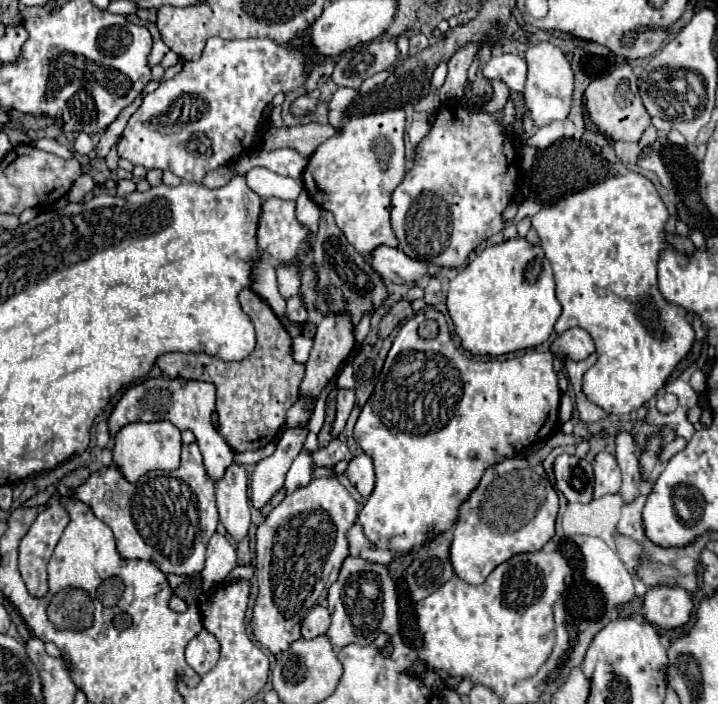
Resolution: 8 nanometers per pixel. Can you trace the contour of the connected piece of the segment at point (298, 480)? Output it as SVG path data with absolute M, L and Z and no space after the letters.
M302 450L298 454L298 458L294 460L294 464L290 466L288 470L288 476L286 476L286 492L292 494L296 488L302 488L302 486L308 486L312 480L314 480L314 470L316 470L316 464L312 460L312 452L308 450Z

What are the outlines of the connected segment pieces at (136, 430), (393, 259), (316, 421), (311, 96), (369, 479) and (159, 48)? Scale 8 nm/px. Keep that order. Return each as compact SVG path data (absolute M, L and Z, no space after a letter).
M136 422L126 424L116 436L114 436L114 448L112 448L112 460L116 468L124 474L128 482L136 482L140 476L144 476L150 470L176 470L180 464L180 430L170 422Z
M376 246L368 256L372 268L394 284L414 284L426 276L426 264L408 258L402 250L390 246Z
M333 380L329 382L326 387L322 390L320 396L318 397L313 414L309 420L308 428L309 431L318 434L324 424L325 420L325 402L328 394L333 390L337 389L338 386Z
M314 90L314 92L306 92L306 94L298 96L298 98L292 102L290 112L292 112L296 118L314 114L314 112L316 112L316 106L318 106L318 98L320 98L320 92L318 92L318 90Z
M360 454L356 458L350 460L348 464L348 480L352 486L356 486L356 490L368 498L374 490L374 466L372 466L372 458L366 454Z
M162 40L154 42L154 46L152 46L152 50L150 50L150 56L148 56L148 66L154 68L156 64L160 64L160 60L164 58L166 52L168 52L168 46L166 46Z

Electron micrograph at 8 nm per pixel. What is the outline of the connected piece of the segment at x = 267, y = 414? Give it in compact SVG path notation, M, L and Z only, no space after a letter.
M244 288L238 294L238 302L242 306L242 310L250 316L254 328L256 328L256 348L254 352L240 360L240 362L224 362L216 356L208 356L204 352L194 354L194 352L168 352L162 354L158 358L158 366L160 370L174 378L174 376L182 376L182 378L194 378L194 380L206 380L206 382L214 382L216 384L216 412L220 416L220 434L226 438L226 442L230 444L230 448L234 452L248 452L248 450L258 450L270 442L274 442L276 434L280 432L280 428L286 422L286 412L288 408L298 400L298 390L300 390L300 382L304 378L304 364L296 364L290 356L290 342L292 338L288 338L286 328L282 326L282 322L276 318L276 314L268 308L268 304L264 304L264 300L260 300L250 288Z

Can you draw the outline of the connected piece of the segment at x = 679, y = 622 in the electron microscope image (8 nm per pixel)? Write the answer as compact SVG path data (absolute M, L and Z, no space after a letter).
M654 586L644 596L646 620L662 628L680 628L690 620L694 604L684 588Z

